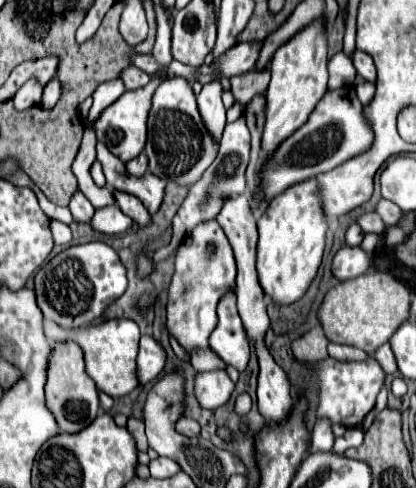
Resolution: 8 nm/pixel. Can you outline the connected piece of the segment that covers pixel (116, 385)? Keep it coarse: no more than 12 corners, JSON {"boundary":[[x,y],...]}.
{"boundary":[[114,318],[50,340],[76,342],[100,392],[126,396],[138,386],[140,330]]}

